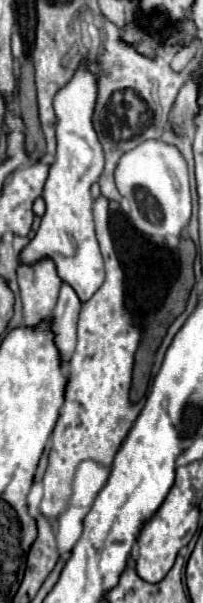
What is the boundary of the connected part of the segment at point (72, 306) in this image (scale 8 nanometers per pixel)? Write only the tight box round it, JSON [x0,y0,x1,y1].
[52,284,80,368]

